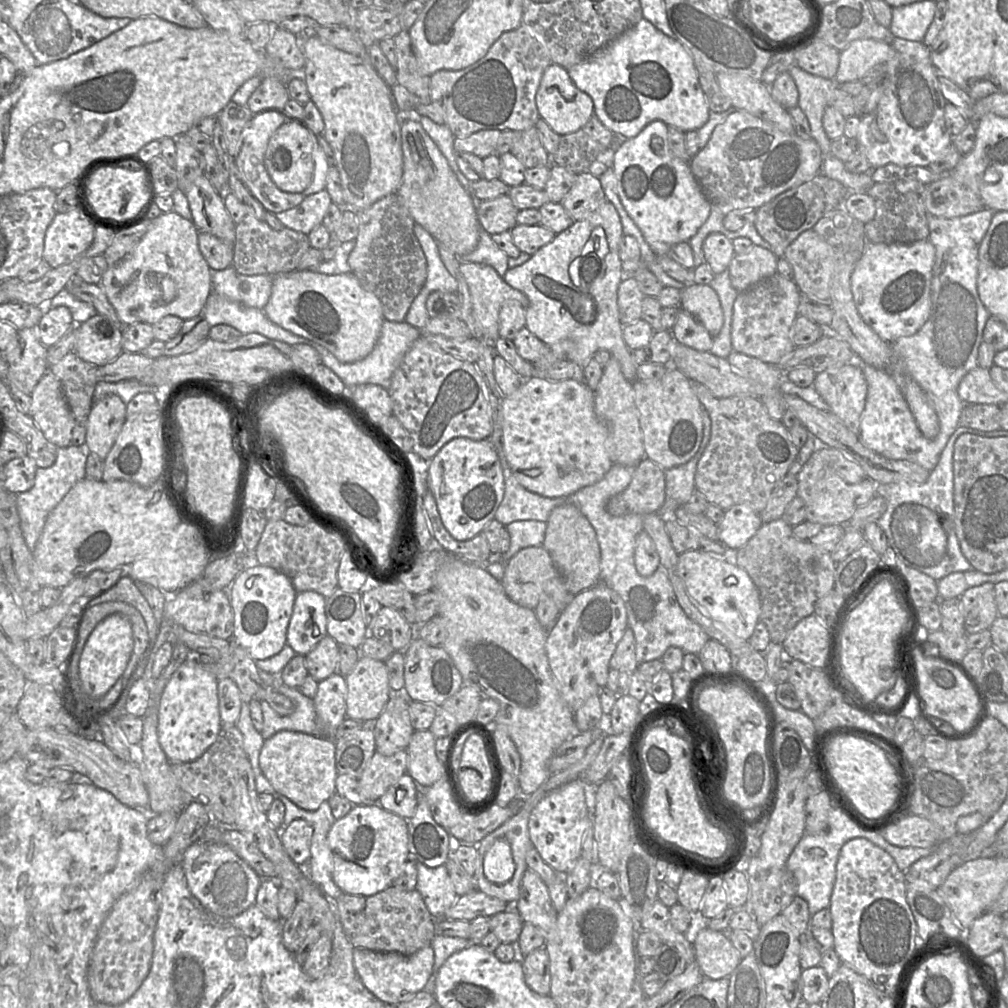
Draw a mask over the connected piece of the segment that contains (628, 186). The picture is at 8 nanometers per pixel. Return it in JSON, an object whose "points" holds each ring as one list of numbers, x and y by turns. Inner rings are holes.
{"points":[[661,120,650,122,637,136,626,139,618,147,612,166,623,207,657,255,668,255,674,245,688,242,712,209,689,164,671,151,667,128]]}

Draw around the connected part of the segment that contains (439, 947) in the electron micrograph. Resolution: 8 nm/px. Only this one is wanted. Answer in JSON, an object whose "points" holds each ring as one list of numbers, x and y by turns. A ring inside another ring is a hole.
{"points":[[434,934,430,943,432,943,435,950,435,963,433,972,426,983,425,989,435,991,436,981,439,978,445,962,454,954,466,949,475,942,475,937,461,938,444,934]]}

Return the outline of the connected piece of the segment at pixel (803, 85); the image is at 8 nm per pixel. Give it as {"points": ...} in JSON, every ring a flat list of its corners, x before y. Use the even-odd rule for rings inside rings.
{"points":[[797,65,788,72,796,83,799,92,798,107,809,121,812,138,819,144,824,156,831,154,832,140,827,136,822,120,825,108,828,106,828,93,840,84,834,79,813,75]]}

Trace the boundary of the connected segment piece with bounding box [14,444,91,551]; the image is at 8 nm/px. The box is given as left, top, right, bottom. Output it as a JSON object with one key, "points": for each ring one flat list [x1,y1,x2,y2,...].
{"points":[[86,444,58,448,57,457,52,466,37,468,33,487,28,491,14,495,21,529,30,551,35,548,50,512,78,481,86,478,86,460,90,453,91,451]]}

